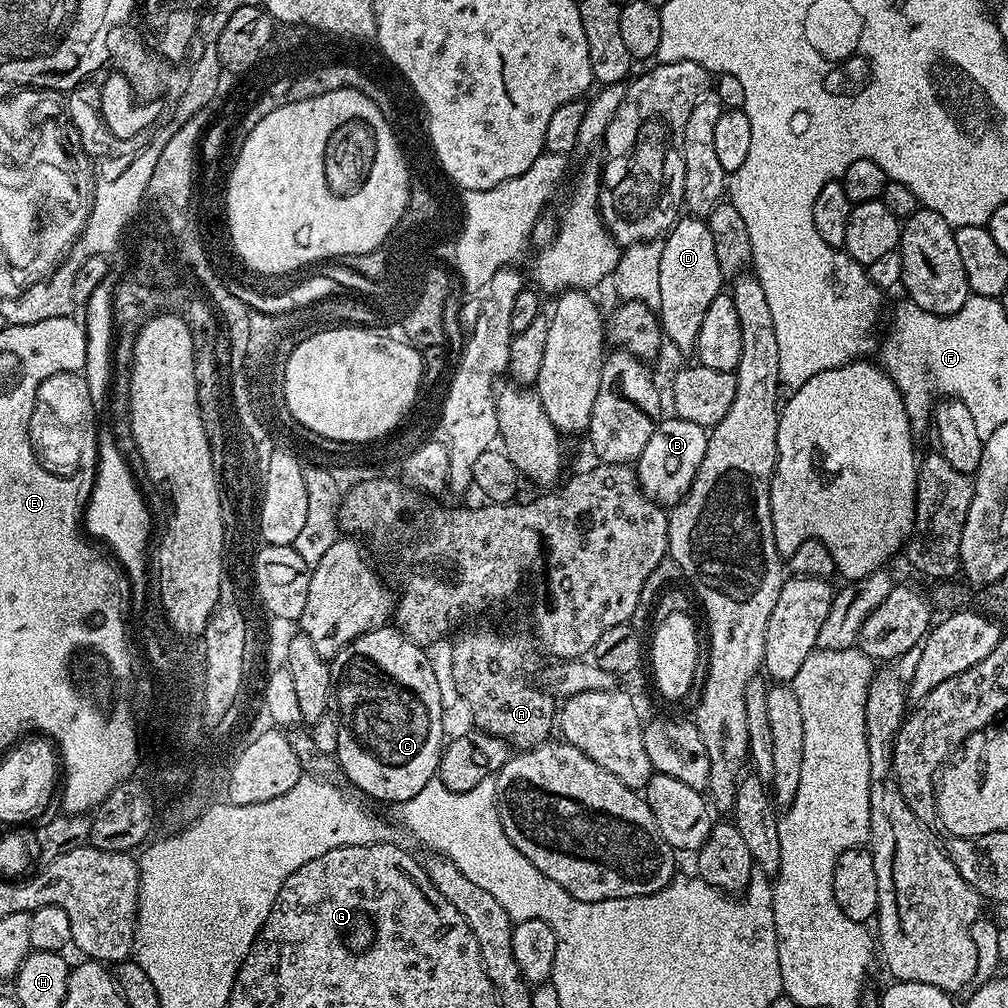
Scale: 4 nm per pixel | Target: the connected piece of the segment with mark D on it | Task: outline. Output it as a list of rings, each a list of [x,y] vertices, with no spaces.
[[[681,215],[663,237],[662,263],[658,265],[660,327],[670,344],[678,351],[691,353],[695,349],[706,306],[710,306],[710,302],[721,295],[720,283],[722,277],[718,254],[707,223],[698,216]]]

